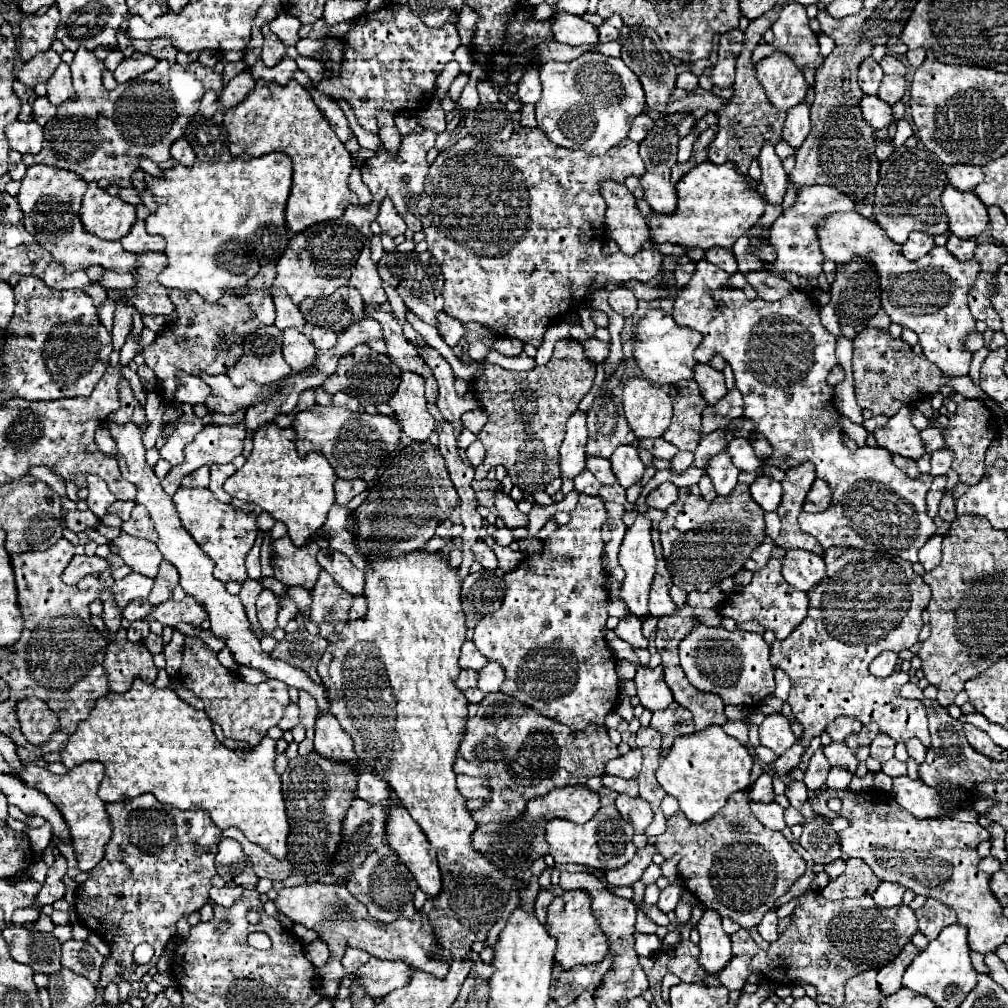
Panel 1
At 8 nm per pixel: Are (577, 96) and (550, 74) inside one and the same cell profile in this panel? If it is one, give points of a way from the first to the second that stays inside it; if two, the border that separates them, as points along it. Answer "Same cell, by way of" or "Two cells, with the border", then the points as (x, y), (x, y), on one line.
Same cell, by way of (562, 87)

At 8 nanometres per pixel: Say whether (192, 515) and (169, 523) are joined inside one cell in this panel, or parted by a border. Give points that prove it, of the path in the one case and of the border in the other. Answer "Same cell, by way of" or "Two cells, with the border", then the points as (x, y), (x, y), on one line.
Two cells, with the border (172, 496), (183, 527), (187, 529), (191, 537), (197, 542), (197, 545), (205, 552), (205, 555), (215, 564), (214, 576), (225, 584)

